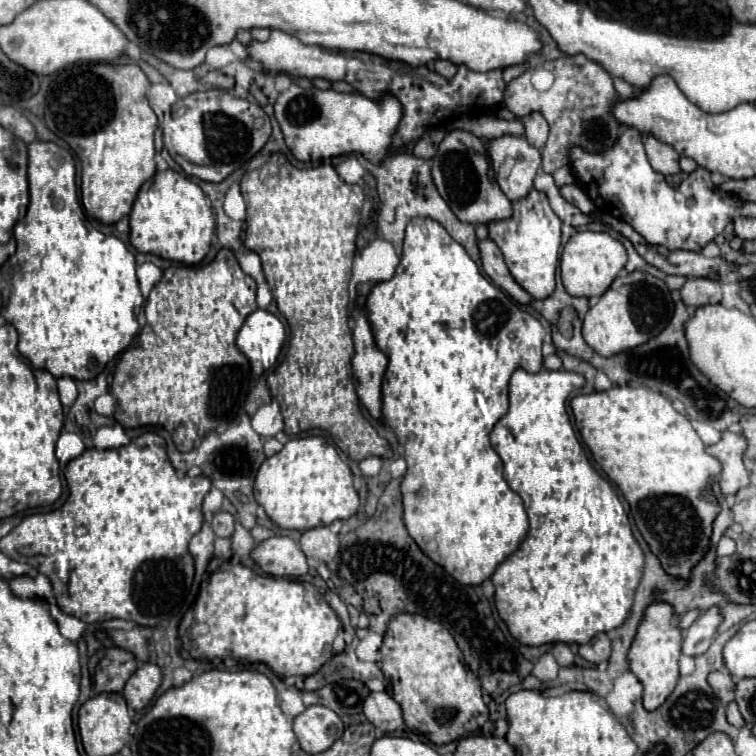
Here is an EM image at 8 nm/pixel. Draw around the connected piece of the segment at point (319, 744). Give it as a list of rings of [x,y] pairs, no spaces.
[[[322,704],[308,706],[294,718],[294,734],[300,742],[300,748],[308,754],[328,750],[342,732],[344,724],[340,716]]]

